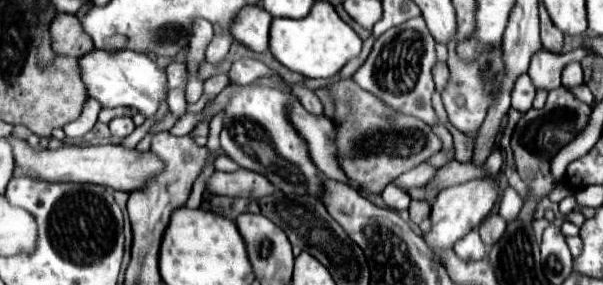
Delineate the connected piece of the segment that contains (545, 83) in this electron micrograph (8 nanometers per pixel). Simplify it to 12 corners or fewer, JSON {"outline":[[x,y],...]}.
{"outline":[[547,49],[533,53],[529,77],[537,89],[561,87],[567,61],[587,53],[575,49],[565,55]]}

